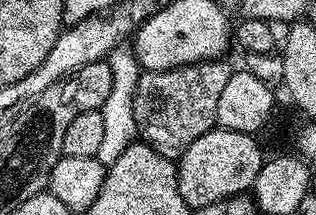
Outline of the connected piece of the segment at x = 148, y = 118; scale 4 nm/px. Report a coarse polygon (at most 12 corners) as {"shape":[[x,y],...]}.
{"shape":[[203,61],[141,72],[139,140],[179,159],[217,128],[234,71]]}

